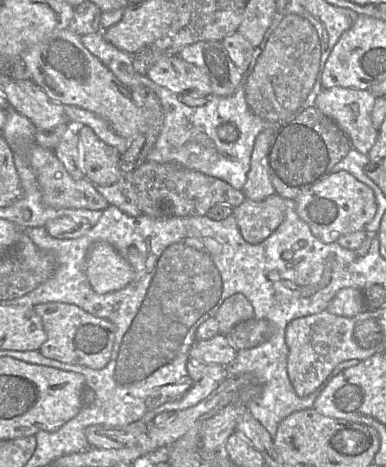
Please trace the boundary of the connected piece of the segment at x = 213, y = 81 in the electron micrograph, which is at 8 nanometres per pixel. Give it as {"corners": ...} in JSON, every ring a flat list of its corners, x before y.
{"corners":[[199,41,184,47,180,58,202,69,209,77,212,95,226,97,237,89,242,74,219,41]]}

